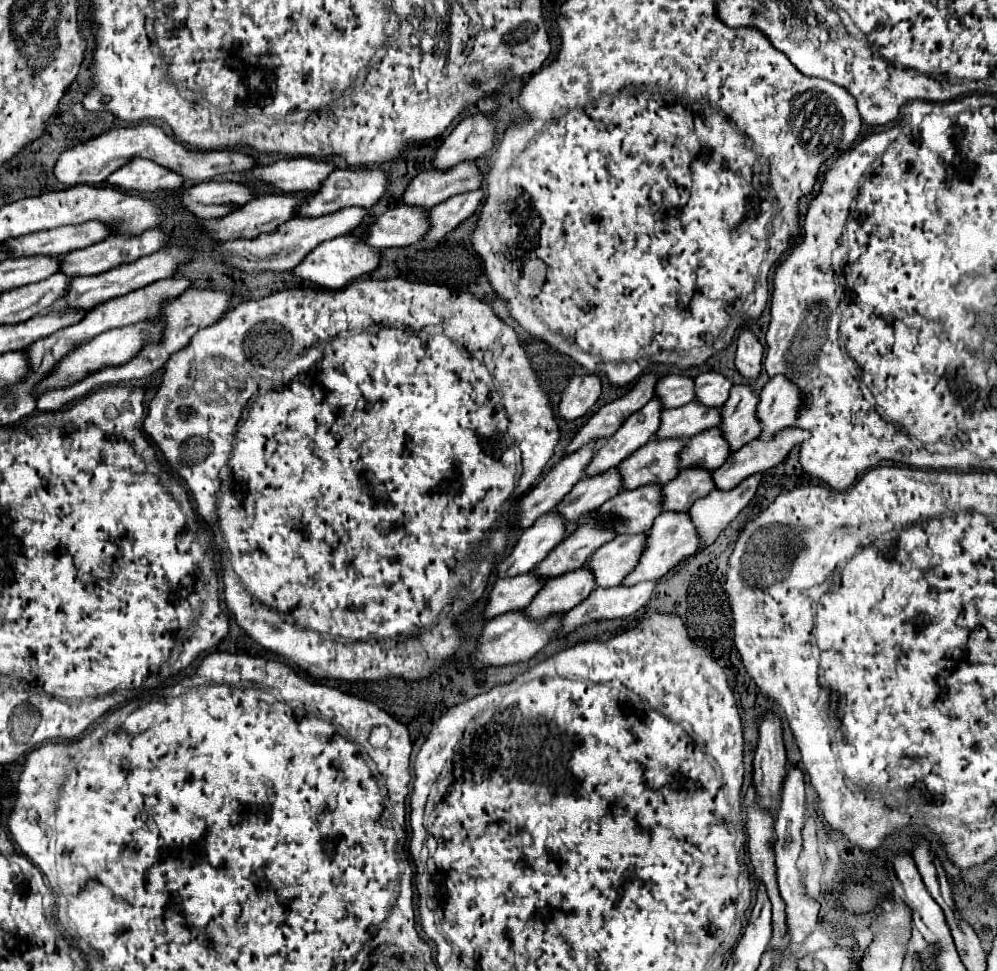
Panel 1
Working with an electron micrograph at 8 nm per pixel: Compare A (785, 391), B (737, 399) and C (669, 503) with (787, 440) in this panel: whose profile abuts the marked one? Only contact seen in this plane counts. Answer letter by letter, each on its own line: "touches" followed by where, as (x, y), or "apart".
A: touches (776, 433)
B: touches (745, 444)
C: touches (713, 480)

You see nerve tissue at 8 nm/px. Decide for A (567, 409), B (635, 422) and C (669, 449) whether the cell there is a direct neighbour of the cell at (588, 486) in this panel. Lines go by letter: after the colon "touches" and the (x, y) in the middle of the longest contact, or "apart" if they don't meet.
A: apart
B: touches (601, 472)
C: touches (622, 477)

